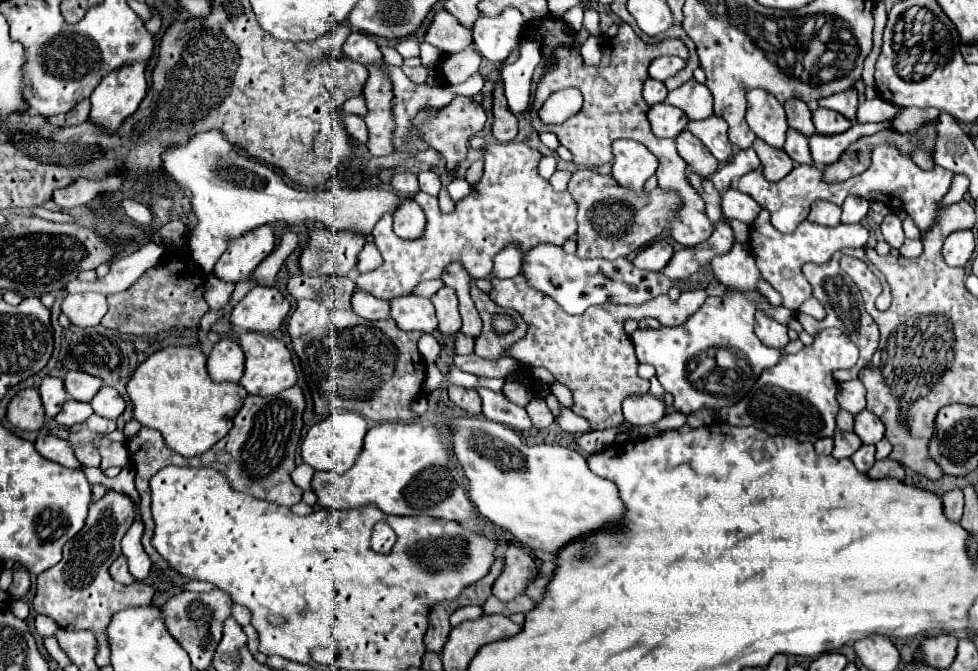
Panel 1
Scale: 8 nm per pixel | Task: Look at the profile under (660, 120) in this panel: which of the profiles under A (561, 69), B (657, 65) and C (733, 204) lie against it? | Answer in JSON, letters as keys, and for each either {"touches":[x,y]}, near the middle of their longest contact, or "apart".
{"A":{"touches":[651,127]},"B":"apart","C":"apart"}

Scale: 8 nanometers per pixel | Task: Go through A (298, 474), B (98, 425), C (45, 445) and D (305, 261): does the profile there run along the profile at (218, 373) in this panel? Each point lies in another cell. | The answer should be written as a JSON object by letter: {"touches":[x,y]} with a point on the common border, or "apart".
{"A":"apart","B":"apart","C":"apart","D":"apart"}

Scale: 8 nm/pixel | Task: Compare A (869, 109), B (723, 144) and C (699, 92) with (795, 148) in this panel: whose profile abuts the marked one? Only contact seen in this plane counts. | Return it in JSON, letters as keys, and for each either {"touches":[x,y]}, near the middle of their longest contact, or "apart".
{"A":"apart","B":"apart","C":"apart"}

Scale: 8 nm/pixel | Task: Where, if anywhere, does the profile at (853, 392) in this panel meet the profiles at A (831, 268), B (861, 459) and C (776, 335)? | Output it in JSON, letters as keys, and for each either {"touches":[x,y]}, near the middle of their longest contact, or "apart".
{"A":{"touches":[848,380]},"B":"apart","C":"apart"}

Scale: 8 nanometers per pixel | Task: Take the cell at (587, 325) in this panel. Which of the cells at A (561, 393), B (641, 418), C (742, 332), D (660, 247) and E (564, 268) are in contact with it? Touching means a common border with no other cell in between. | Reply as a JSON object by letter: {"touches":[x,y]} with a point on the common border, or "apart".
{"A":{"touches":[569,390]},"B":{"touches":[624,400]},"C":{"touches":[689,317]},"D":"apart","E":{"touches":[588,306]}}

